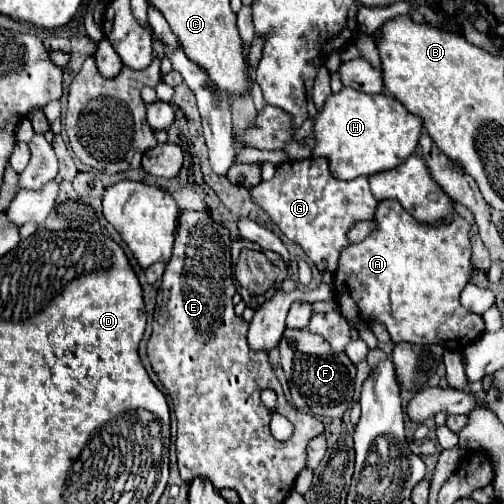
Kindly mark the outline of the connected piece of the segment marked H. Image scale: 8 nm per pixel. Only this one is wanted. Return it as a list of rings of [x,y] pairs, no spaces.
[[[342,87],[338,95],[328,97],[322,113],[318,113],[314,121],[314,137],[318,143],[312,157],[326,159],[330,173],[334,173],[336,179],[354,179],[358,175],[370,177],[402,165],[418,147],[422,129],[424,121],[408,113],[394,97],[386,93],[366,95],[356,89]]]

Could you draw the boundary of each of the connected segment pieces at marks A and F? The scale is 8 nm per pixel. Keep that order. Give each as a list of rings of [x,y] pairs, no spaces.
[[[396,199],[378,201],[372,221],[376,223],[376,229],[366,237],[366,241],[348,245],[340,253],[338,269],[334,273],[338,311],[348,319],[352,329],[358,325],[370,327],[372,323],[384,325],[394,343],[438,343],[448,351],[464,351],[470,341],[484,331],[482,317],[460,305],[460,293],[472,271],[472,243],[468,235],[470,223],[464,217],[454,217],[444,225],[424,225],[418,223]]]
[[[286,329],[278,349],[292,395],[292,405],[310,415],[322,415],[328,419],[342,417],[342,413],[352,405],[356,377],[356,367],[348,361],[346,353],[332,353],[330,345],[308,329]]]

